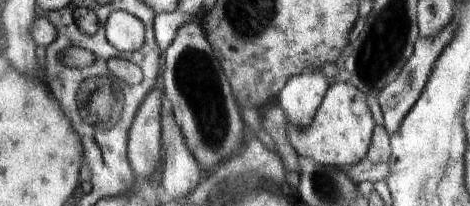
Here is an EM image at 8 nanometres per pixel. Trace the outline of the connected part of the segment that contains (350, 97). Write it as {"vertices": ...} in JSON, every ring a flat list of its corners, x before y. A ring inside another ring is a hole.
{"vertices":[[344,77,332,81,307,129,287,125,287,137,298,156,312,158,324,168,346,168,365,158,370,147,375,123,366,101,368,96,355,88]]}

